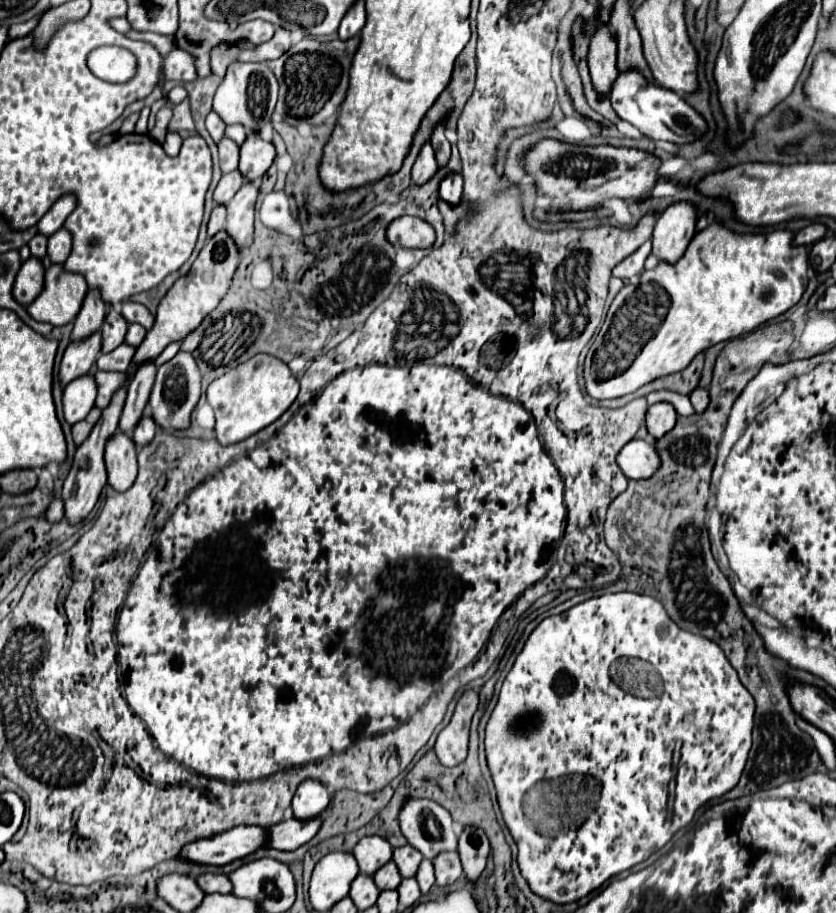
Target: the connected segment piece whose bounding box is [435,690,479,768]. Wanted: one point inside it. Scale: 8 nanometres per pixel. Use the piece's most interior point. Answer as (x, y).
(451, 747)

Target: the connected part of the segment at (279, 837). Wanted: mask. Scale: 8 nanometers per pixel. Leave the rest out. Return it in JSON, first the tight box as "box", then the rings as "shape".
{"box":[269,818,321,850],"shape":[[[289,818],[279,822],[279,826],[269,828],[269,848],[277,850],[295,850],[309,842],[321,828],[321,818],[309,818],[309,820],[299,820],[299,818]]]}

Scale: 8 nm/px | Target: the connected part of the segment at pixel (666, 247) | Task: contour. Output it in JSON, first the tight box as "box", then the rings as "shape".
{"box":[653,200,697,262],"shape":[[[681,200],[673,202],[659,214],[653,232],[653,252],[667,262],[675,262],[685,252],[687,244],[695,234],[697,206],[693,202]]]}

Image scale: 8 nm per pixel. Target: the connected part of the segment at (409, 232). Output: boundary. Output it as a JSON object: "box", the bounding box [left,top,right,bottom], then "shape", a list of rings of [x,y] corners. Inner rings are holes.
{"box":[387,216,435,248],"shape":[[[399,216],[387,226],[387,240],[401,248],[429,248],[435,230],[417,216]]]}

